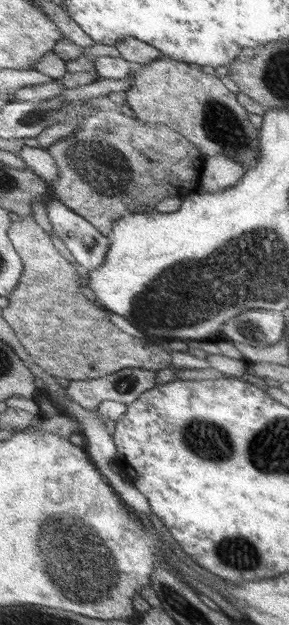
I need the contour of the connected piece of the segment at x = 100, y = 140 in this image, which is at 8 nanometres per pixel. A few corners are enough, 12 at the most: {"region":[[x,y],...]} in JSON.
{"region":[[114,109],[51,146],[54,195],[111,237],[201,191],[175,127]]}

